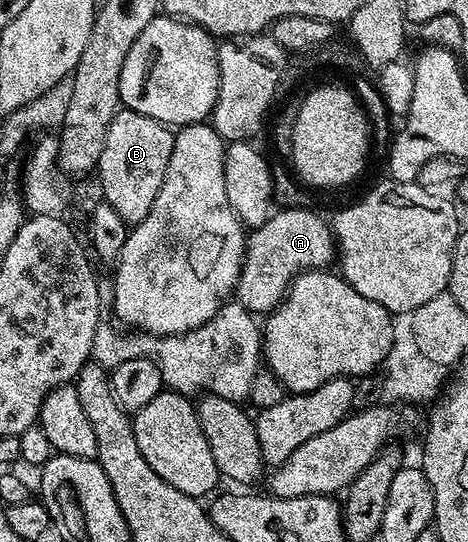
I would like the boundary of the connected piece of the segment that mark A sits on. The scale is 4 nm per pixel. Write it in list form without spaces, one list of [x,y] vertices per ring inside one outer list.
[[[305,207],[276,210],[265,225],[247,235],[247,251],[234,294],[238,303],[252,313],[270,313],[287,295],[295,278],[304,271],[327,269],[336,258],[337,248],[333,227],[315,212]]]

